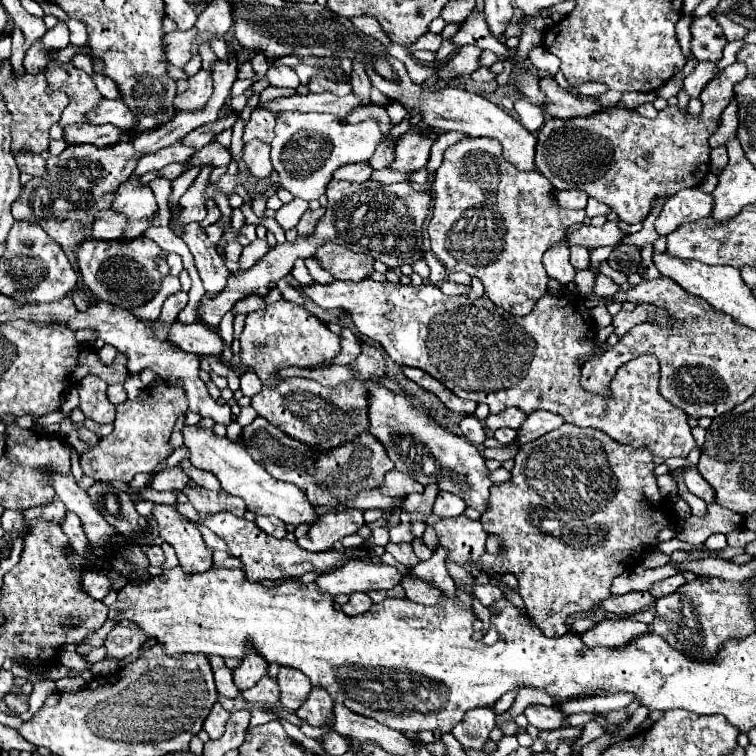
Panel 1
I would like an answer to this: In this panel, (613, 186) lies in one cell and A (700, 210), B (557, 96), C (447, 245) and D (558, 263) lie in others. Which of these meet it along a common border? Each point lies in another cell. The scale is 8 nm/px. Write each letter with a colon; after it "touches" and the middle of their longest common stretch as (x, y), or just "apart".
A: touches (681, 190)
B: touches (574, 117)
C: touches (546, 177)
D: apart

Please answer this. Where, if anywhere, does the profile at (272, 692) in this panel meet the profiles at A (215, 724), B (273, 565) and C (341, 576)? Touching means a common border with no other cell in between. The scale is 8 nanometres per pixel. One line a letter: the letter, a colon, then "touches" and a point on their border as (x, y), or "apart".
A: apart
B: apart
C: apart

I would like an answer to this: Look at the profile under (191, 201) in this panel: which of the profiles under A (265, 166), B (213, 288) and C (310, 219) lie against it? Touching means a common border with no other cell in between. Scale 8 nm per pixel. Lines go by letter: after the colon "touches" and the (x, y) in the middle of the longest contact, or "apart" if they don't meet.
A: apart
B: touches (188, 223)
C: apart

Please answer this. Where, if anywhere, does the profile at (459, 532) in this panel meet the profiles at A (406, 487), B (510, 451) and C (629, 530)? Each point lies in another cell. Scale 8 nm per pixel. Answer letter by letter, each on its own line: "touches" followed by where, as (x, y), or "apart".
A: apart
B: apart
C: touches (477, 560)

